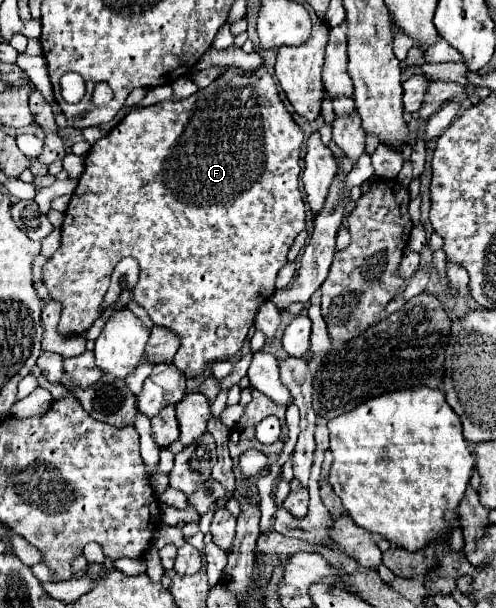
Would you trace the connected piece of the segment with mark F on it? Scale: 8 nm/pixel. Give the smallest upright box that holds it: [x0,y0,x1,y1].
[44,67,306,379]

